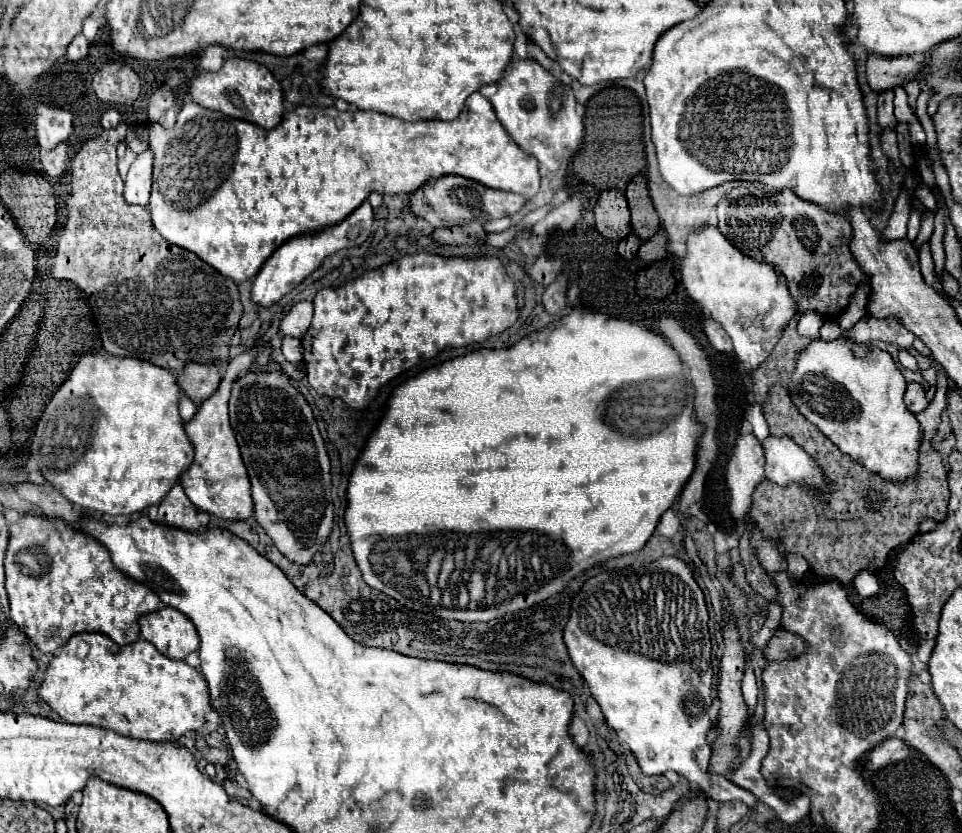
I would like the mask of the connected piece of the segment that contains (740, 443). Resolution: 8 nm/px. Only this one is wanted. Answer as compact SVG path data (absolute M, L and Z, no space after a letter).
M748 433L736 441L734 453L726 467L726 483L730 487L730 511L736 519L744 519L750 507L754 487L764 479L764 453L760 441Z

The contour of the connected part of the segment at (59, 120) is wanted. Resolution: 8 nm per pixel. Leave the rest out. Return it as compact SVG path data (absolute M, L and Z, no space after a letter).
M42 101L36 103L34 111L34 127L36 139L42 149L52 149L60 141L66 141L72 133L72 113L68 109L58 109L44 105Z

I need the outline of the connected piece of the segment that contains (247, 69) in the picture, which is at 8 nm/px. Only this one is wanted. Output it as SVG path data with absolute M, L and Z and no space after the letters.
M240 57L226 59L220 71L214 71L214 73L204 71L204 73L198 73L196 77L192 77L188 83L188 95L192 97L194 103L198 103L206 109L222 111L224 115L250 121L264 129L276 127L280 123L282 111L284 111L282 87L272 77L272 73L264 65L250 61L250 59L240 59Z

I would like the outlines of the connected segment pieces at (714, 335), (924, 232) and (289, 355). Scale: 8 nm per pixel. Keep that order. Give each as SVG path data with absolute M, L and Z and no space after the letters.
M712 319L704 321L704 333L710 341L710 345L722 353L732 353L732 345L730 345L730 337L728 333L722 329L722 325L714 323Z
M928 213L926 219L922 221L922 229L920 229L917 238L912 243L915 249L919 249L924 242L929 241L932 235L932 229L934 229L934 227L932 227L932 213Z
M284 337L284 339L282 339L282 355L284 355L292 365L300 365L300 363L302 363L302 345L300 345L300 339Z

